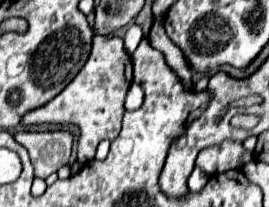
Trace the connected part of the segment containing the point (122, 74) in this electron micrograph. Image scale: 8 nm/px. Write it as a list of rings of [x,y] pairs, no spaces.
[[[96,35],[92,41],[92,51],[86,65],[80,73],[70,81],[70,85],[54,97],[54,101],[42,105],[26,113],[22,125],[78,125],[80,127],[80,141],[78,141],[78,163],[84,165],[94,159],[96,147],[100,141],[116,139],[116,123],[122,123],[124,115],[124,99],[132,85],[132,59],[124,49],[124,41],[120,37],[100,37]]]

